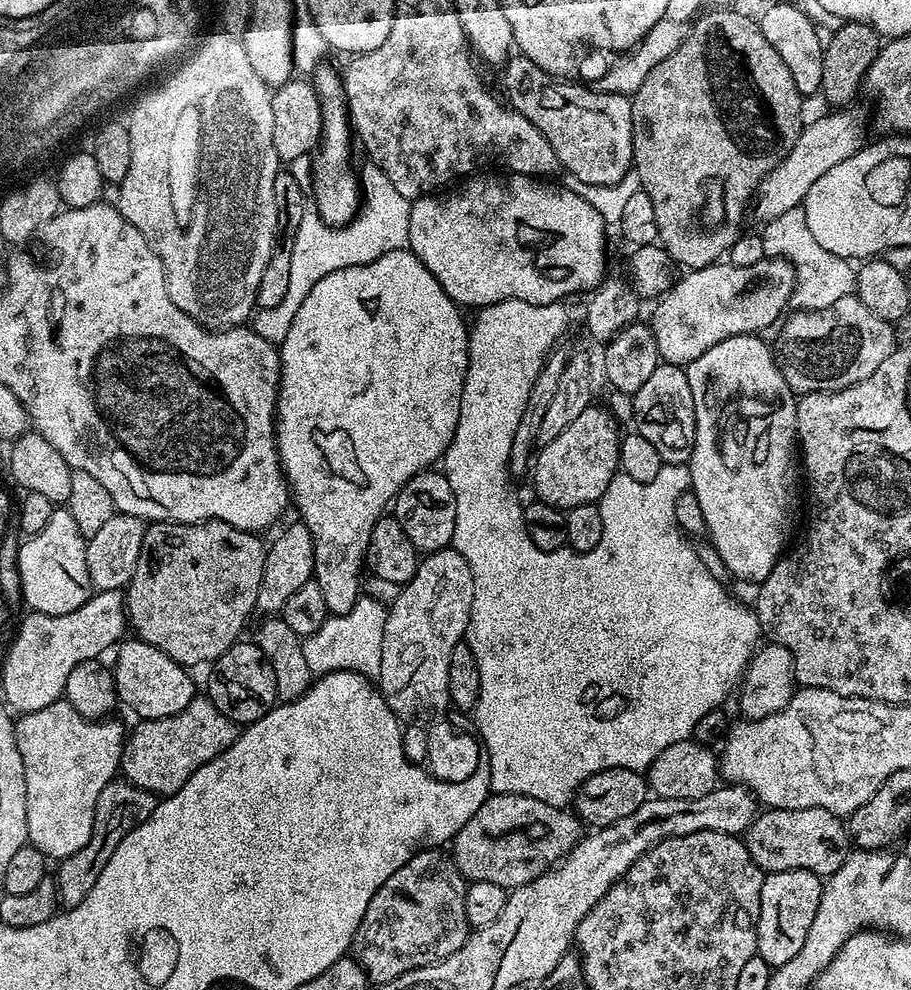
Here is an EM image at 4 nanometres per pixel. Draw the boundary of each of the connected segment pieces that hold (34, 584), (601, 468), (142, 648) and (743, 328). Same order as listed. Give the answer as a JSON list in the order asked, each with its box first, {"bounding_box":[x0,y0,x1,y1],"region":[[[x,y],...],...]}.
[{"bounding_box":[17,507,93,616],"region":[[[53,507],[50,522],[21,543],[17,570],[21,576],[23,603],[28,603],[27,607],[34,612],[55,616],[70,614],[70,610],[78,610],[78,606],[93,595],[90,574],[86,570],[86,537],[78,530],[78,522],[74,522],[67,507]]]},{"bounding_box":[530,406,621,510],"region":[[[593,406],[582,410],[554,442],[543,445],[535,453],[530,468],[532,484],[536,487],[535,499],[561,510],[600,501],[620,466],[621,435],[615,418],[606,409]]]},{"bounding_box":[114,639,198,720],"region":[[[121,639],[116,652],[114,675],[116,694],[121,705],[125,704],[140,720],[161,720],[178,714],[198,695],[196,684],[185,665],[174,662],[158,646],[150,646],[145,640]]]},{"bounding_box":[650,258,796,366],"region":[[[765,258],[754,262],[754,266],[717,262],[685,271],[683,275],[655,301],[656,309],[650,319],[661,361],[681,366],[702,358],[710,346],[718,346],[726,338],[760,334],[763,328],[775,325],[789,307],[796,282],[789,259]]]}]

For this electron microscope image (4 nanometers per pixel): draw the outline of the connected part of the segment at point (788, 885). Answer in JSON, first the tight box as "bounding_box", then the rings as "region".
{"bounding_box":[756,870,824,969],"region":[[[782,870],[765,875],[756,927],[756,955],[762,957],[772,969],[778,969],[802,950],[810,922],[818,914],[818,902],[824,885],[821,877],[806,870]]]}

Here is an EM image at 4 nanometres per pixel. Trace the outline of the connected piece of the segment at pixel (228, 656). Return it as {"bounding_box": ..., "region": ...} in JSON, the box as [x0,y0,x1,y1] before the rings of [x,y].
{"bounding_box":[208,642,278,726],"region":[[[237,642],[226,650],[211,665],[212,673],[208,676],[208,699],[226,714],[226,718],[233,720],[237,726],[247,726],[254,723],[258,718],[265,716],[270,709],[278,703],[276,687],[274,686],[274,670],[262,654],[262,650],[255,642]]]}

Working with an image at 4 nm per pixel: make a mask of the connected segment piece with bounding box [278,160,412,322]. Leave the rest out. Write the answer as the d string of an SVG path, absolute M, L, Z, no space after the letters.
M363 161L359 169L358 179L362 185L362 203L360 211L343 226L324 223L315 211L305 211L302 222L298 226L292 247L290 262L290 287L286 290L286 298L282 298L278 315L284 322L294 318L296 308L306 298L306 294L326 274L334 270L347 268L350 260L353 264L365 264L389 251L390 245L404 246L408 243L408 227L410 226L410 210L412 201L408 200L394 186L390 186L390 178L382 174L382 170L372 161Z

